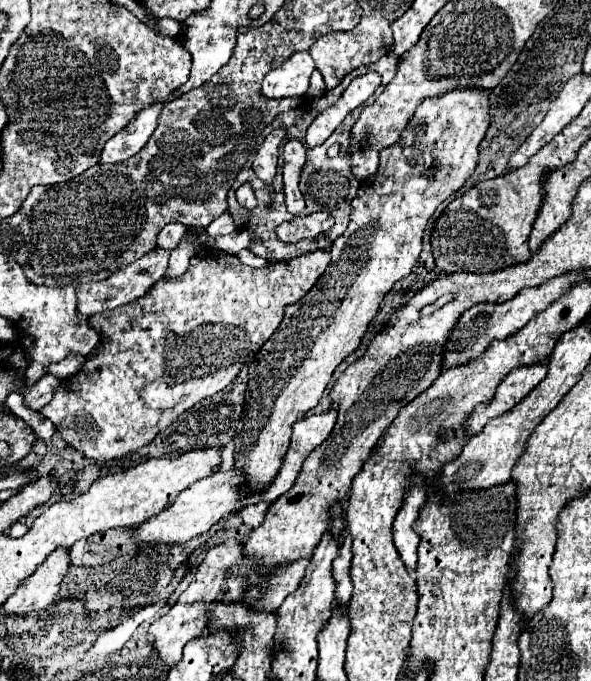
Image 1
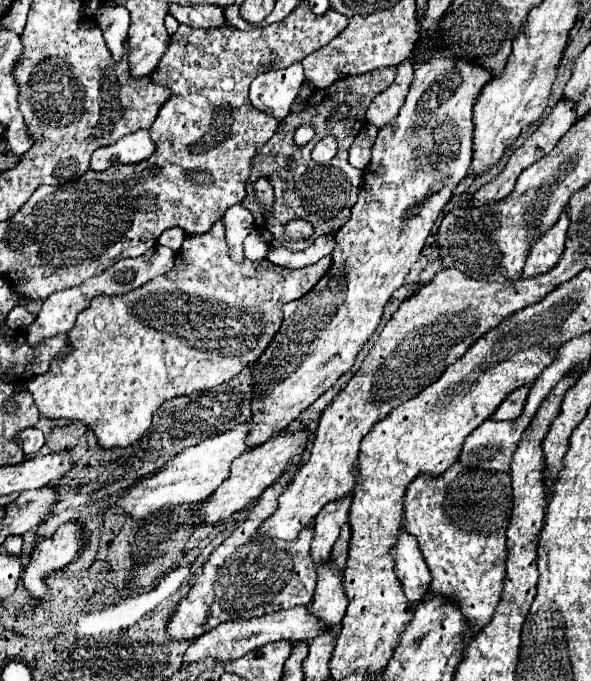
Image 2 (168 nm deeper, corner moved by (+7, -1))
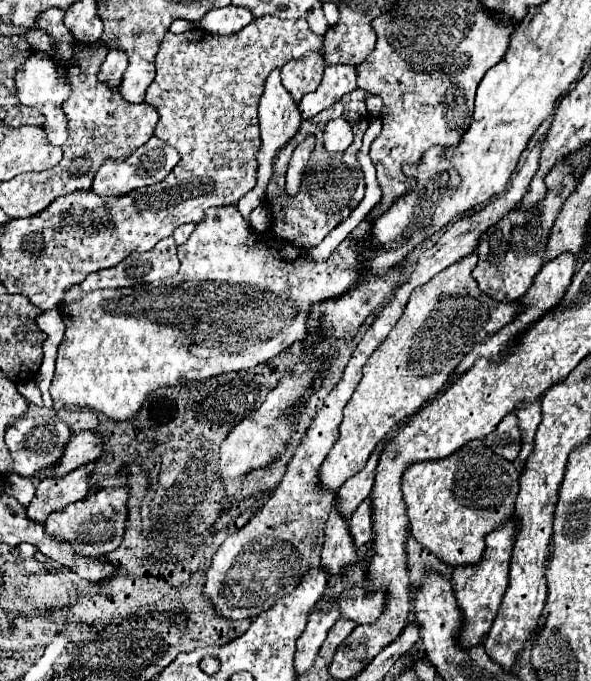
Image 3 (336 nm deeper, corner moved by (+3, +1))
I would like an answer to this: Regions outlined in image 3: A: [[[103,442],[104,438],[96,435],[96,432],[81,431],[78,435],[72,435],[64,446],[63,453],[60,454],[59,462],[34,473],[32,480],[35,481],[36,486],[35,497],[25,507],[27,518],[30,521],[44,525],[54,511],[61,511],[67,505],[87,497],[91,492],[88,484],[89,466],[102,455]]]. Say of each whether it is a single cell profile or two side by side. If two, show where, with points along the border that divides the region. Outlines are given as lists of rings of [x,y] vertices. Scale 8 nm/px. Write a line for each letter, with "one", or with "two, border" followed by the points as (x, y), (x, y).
A: two, border (88, 467), (85, 465), (78, 466), (65, 474), (49, 476), (46, 479), (35, 482)

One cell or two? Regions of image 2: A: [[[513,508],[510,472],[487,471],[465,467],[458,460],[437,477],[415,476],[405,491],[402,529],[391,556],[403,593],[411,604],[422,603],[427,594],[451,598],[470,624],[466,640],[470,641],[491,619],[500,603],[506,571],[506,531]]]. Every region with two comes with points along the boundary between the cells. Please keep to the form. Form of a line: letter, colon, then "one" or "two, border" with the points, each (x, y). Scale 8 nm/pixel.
A: two, border (402, 529), (416, 540), (431, 575), (428, 593)

